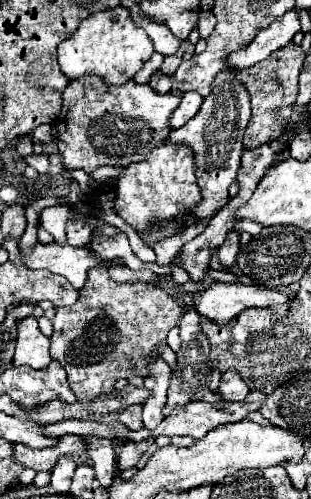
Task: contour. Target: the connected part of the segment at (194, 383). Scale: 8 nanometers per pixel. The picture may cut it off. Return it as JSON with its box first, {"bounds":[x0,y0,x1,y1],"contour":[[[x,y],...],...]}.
{"bounds":[163,309,219,416],"contour":[[[187,309],[181,317],[179,329],[181,329],[181,349],[177,353],[177,365],[171,369],[171,385],[167,393],[167,402],[163,410],[164,416],[173,412],[177,405],[185,405],[191,401],[219,401],[217,393],[209,389],[211,383],[211,357],[209,357],[209,341],[207,335],[203,333],[201,325],[201,315],[197,309]]]}

